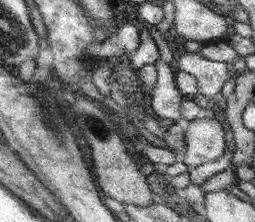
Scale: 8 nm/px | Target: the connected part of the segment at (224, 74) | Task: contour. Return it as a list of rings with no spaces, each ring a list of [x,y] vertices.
[[[186,52],[179,58],[178,67],[180,71],[188,72],[198,79],[199,93],[208,98],[218,96],[230,78],[230,69],[226,68],[226,62],[208,60],[199,52]]]

